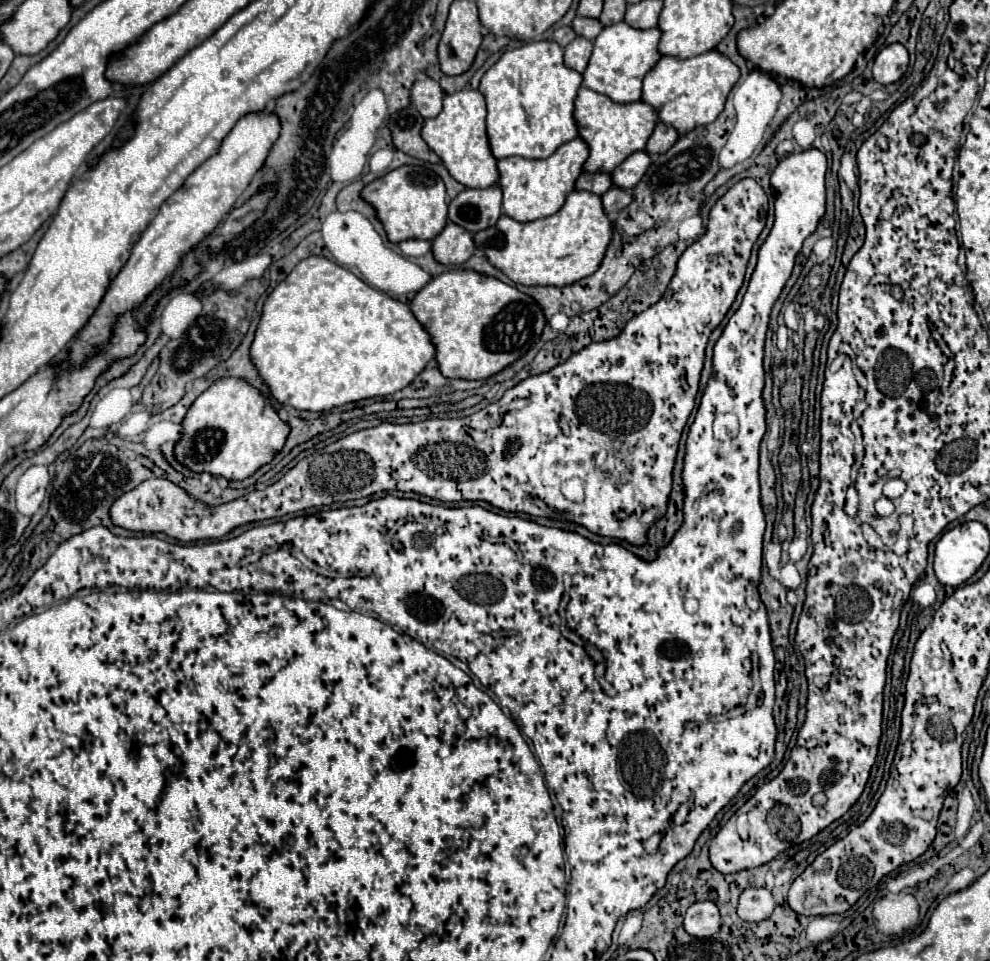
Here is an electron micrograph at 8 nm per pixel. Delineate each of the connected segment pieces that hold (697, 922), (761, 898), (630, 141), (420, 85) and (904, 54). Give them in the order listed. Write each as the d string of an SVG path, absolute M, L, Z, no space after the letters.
M696 902L684 916L684 930L696 938L714 936L720 930L720 914L714 902Z
M746 888L740 894L738 916L746 922L760 922L772 914L774 906L776 902L768 888Z
M580 88L574 100L574 120L578 126L578 138L588 144L588 158L582 166L584 172L612 172L630 154L642 150L656 126L656 114L652 106L644 102L616 104L608 96L596 94L588 88Z
M420 76L410 88L410 98L424 118L434 118L442 110L444 92L436 80Z
M890 44L874 58L874 78L880 84L896 82L908 68L908 50L902 44Z

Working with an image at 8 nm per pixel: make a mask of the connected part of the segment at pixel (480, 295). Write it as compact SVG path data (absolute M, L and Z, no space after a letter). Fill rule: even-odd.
M450 270L434 276L410 302L412 314L434 342L436 364L442 376L484 380L528 352L544 330L538 304L516 288L472 270Z

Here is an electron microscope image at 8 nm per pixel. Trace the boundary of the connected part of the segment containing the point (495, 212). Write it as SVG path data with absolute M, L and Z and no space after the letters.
M498 186L484 190L462 190L448 204L448 220L462 226L470 234L496 224L502 214L502 192Z

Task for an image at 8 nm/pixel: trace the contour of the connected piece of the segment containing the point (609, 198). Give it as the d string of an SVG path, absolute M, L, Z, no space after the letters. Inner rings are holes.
M612 186L606 194L602 194L602 208L604 208L606 214L618 212L618 210L622 210L624 206L628 206L630 202L632 202L630 192L626 192L626 190L622 190L622 188L616 188L616 186Z

